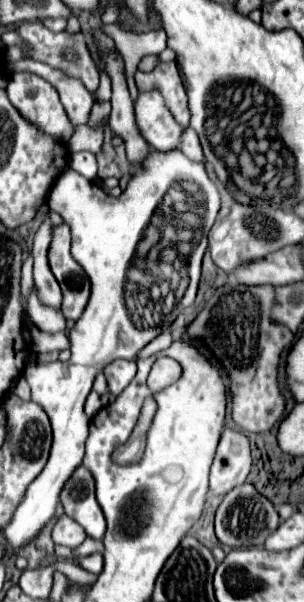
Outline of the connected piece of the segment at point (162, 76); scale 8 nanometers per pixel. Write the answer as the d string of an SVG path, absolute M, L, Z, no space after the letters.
M162 62L158 64L152 72L140 72L140 90L148 88L158 88L166 100L166 106L170 108L172 116L180 126L186 126L190 122L190 112L188 112L188 98L186 90L182 86L182 78L178 72L176 62Z

